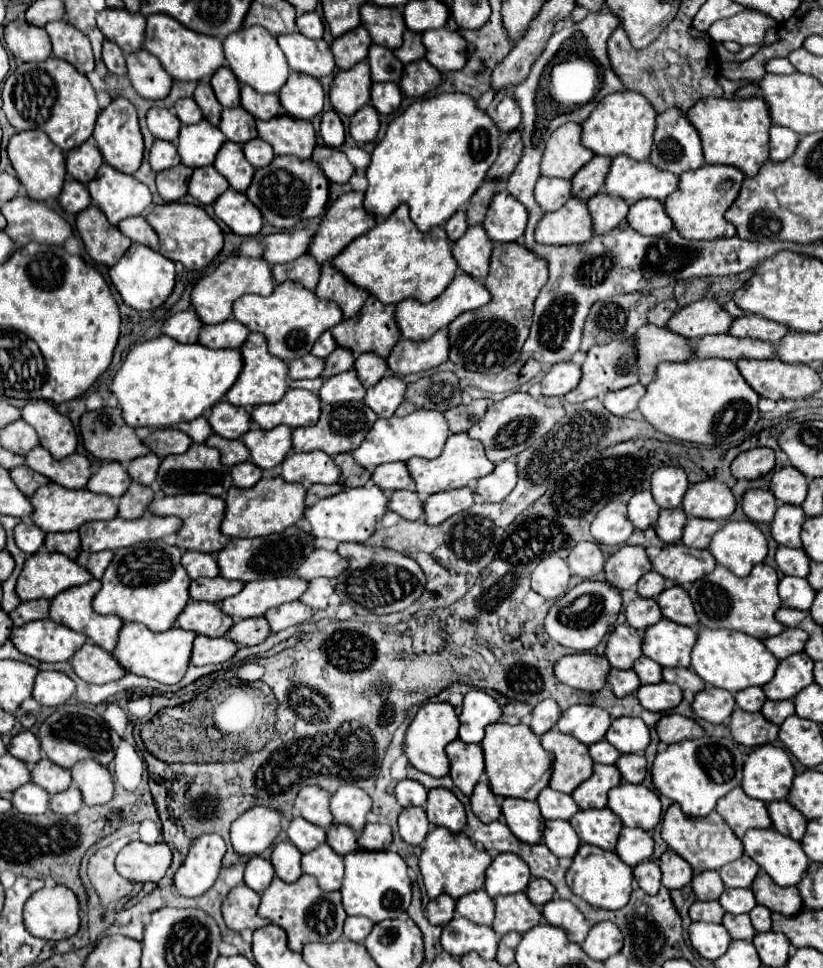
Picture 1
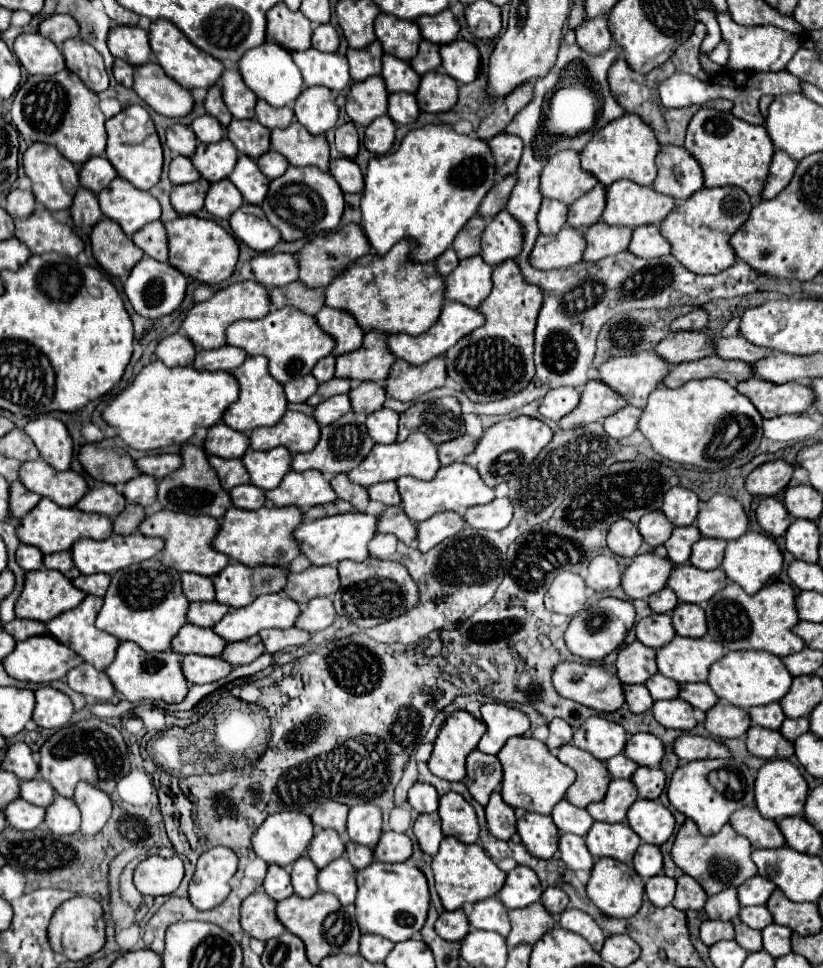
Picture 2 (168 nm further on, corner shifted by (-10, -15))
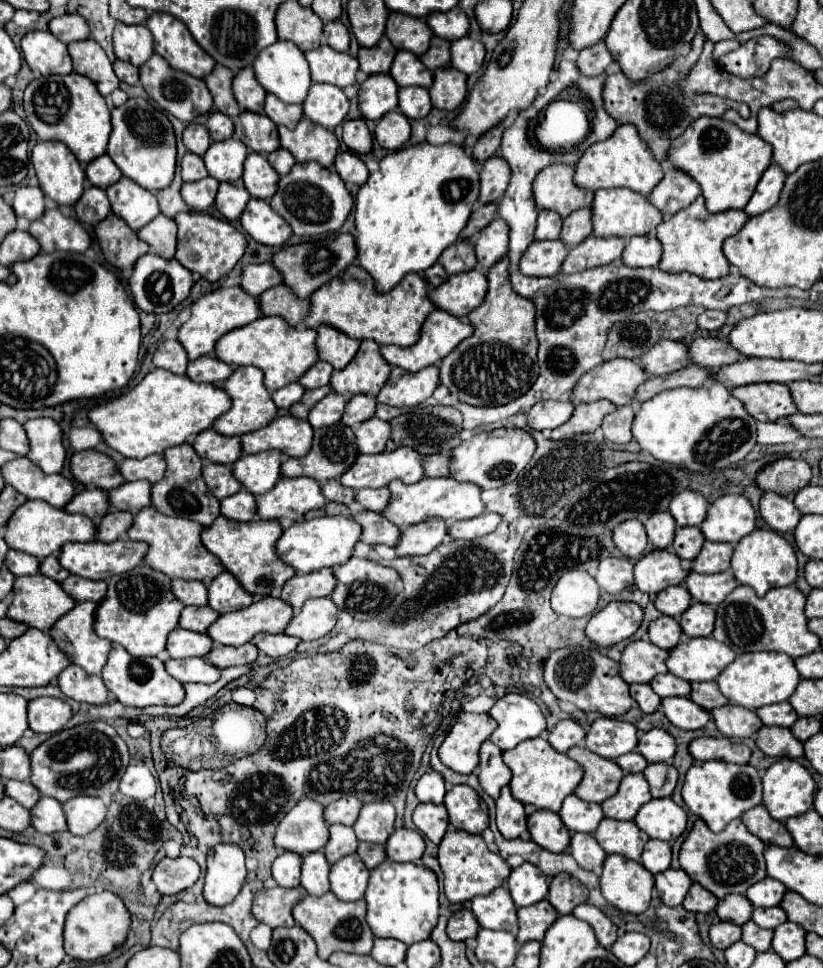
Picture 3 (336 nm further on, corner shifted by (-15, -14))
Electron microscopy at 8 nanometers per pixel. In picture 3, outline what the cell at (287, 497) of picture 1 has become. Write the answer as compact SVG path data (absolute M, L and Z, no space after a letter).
M215 519L211 527L203 527L201 541L207 547L209 553L213 553L229 571L239 579L239 583L245 587L251 595L267 597L275 589L281 589L285 581L289 581L295 571L293 567L281 563L279 555L275 553L275 541L281 537L283 529L279 521L251 521L251 523L231 523L229 519Z

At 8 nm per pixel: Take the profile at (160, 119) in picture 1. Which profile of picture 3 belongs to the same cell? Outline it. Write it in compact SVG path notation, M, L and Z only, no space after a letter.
M189 123L183 131L183 143L185 147L195 153L195 155L205 155L207 147L211 145L211 139L209 139L209 131L205 125L199 125L199 123Z

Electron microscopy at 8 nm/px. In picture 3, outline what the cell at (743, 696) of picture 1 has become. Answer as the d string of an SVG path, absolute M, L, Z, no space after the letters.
M787 701L765 705L765 707L757 709L757 715L761 717L763 725L779 725L779 727L791 727L799 717Z

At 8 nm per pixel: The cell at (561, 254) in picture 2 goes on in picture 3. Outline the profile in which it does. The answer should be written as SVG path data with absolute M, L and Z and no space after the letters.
M533 241L521 255L519 271L527 277L553 277L559 275L561 263L569 247L557 241Z

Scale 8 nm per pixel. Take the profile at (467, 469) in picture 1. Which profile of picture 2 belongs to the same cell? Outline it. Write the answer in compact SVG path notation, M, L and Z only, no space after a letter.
M454 462L450 466L444 466L438 470L438 474L432 480L418 480L414 476L404 476L396 480L398 492L402 496L402 506L404 512L414 520L422 522L438 512L444 510L454 510L454 512L464 512L470 506L476 504L486 504L494 500L494 488L490 488L482 476L478 476L476 468L470 468L466 462Z

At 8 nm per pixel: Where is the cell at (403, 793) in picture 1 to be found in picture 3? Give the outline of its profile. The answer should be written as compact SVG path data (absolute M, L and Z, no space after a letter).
M437 771L425 773L415 787L415 795L421 803L443 803L443 797L445 797L443 775Z

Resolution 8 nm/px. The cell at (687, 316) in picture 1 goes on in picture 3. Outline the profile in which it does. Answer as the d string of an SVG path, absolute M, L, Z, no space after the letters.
M663 339L651 347L651 351L643 353L639 357L639 365L645 373L657 377L657 375L669 375L673 371L679 371L681 367L689 365L689 353L687 345L681 341L669 341Z

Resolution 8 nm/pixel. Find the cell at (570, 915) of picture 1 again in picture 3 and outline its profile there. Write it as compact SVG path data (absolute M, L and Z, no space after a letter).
M583 903L583 905L575 907L573 915L575 915L577 919L581 919L581 921L587 921L587 923L595 929L597 941L599 941L605 949L611 949L611 945L613 945L615 939L617 939L617 925L615 925L607 915L603 915L603 911L599 911L599 909L593 907L593 905Z

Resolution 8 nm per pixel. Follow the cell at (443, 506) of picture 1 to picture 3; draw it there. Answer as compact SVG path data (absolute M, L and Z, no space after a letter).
M427 519L427 523L419 523L415 527L405 527L401 531L399 545L395 547L395 553L397 553L397 557L427 555L445 537L447 537L445 521L443 519Z

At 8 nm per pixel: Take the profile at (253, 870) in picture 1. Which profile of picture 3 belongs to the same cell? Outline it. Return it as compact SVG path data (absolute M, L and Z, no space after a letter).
M287 851L273 861L273 879L281 887L297 887L301 877L301 857Z

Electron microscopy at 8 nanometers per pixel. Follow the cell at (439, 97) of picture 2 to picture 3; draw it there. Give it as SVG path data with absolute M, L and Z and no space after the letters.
M443 67L433 73L433 85L429 89L433 107L453 111L467 95L467 75L455 71L453 67Z

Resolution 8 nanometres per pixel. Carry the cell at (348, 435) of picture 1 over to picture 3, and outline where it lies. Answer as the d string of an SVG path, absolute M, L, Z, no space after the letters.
M335 423L331 427L321 427L321 429L315 431L313 447L305 457L283 459L281 475L283 477L301 477L303 475L303 477L311 477L311 479L315 479L319 483L325 483L329 479L341 477L355 463L357 457L359 457L359 451L357 451L357 445L355 445L353 429L343 427L343 423Z

